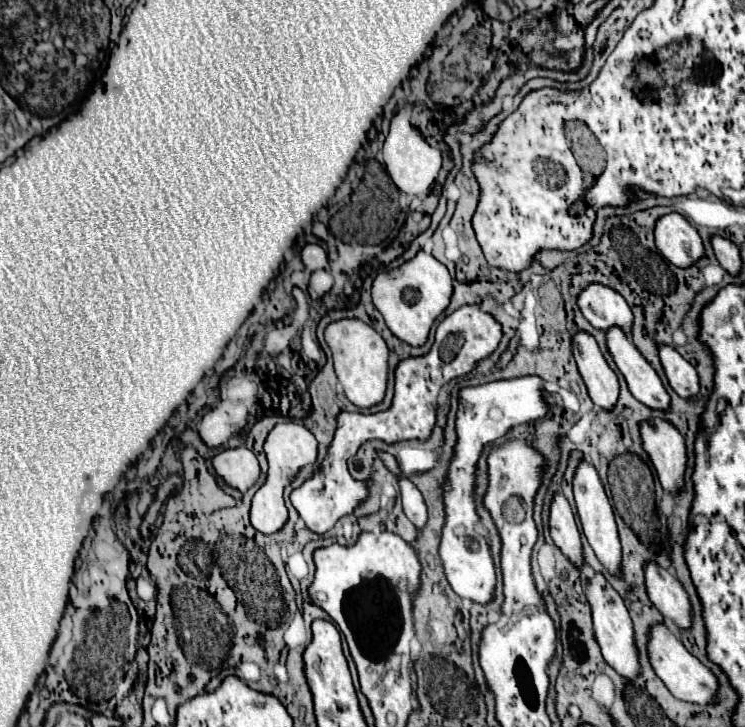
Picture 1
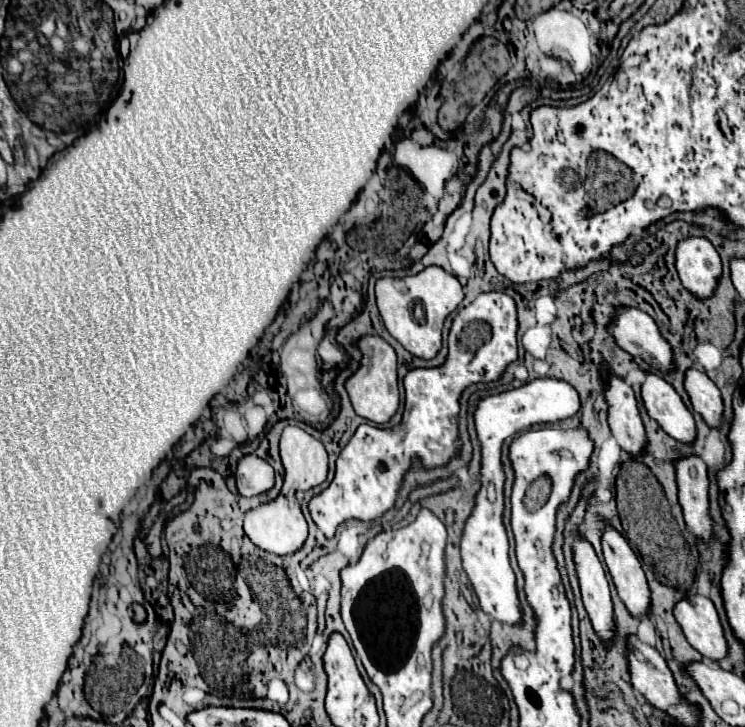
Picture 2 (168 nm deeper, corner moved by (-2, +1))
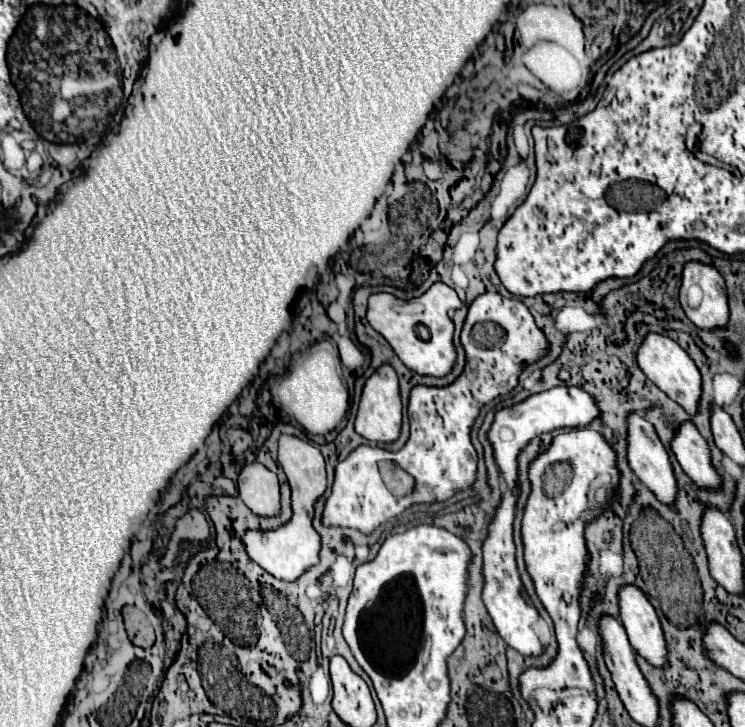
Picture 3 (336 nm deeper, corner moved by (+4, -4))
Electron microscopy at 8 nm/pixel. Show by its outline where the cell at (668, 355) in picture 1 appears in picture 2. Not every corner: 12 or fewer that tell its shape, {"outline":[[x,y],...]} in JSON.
{"outline":[[689,369],[685,389],[693,409],[713,429],[723,425],[717,385],[699,369]]}

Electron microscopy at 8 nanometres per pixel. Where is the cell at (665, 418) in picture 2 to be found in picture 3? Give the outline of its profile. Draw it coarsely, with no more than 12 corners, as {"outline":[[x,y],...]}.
{"outline":[[691,420],[673,430],[671,450],[701,488],[717,488],[709,446]]}

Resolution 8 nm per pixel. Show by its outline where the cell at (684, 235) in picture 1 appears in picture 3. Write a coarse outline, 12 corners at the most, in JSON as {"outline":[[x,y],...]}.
{"outline":[[687,262],[681,306],[705,330],[729,320],[717,268]]}

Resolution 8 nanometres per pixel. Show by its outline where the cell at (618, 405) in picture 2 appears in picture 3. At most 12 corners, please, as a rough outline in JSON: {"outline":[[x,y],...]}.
{"outline":[[639,412],[627,416],[627,462],[661,502],[677,492],[669,456]]}

